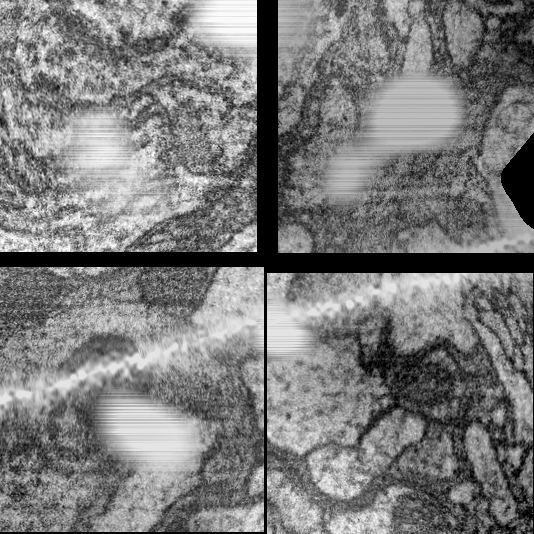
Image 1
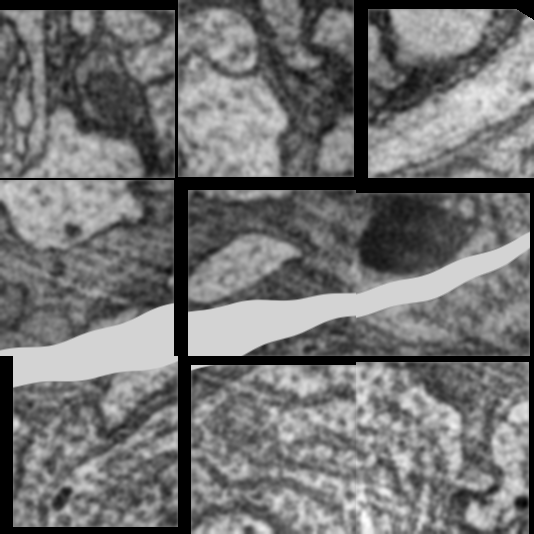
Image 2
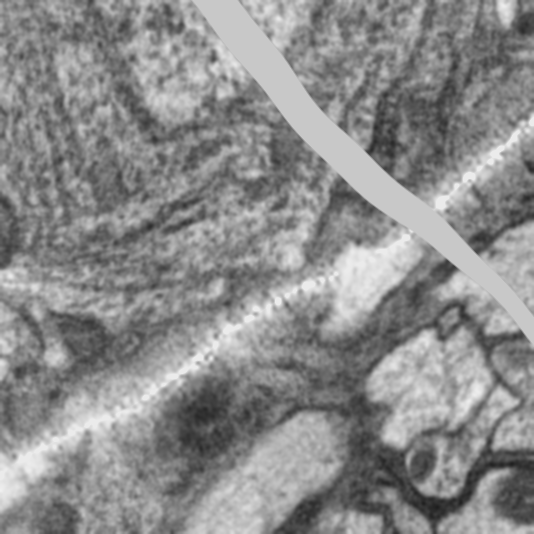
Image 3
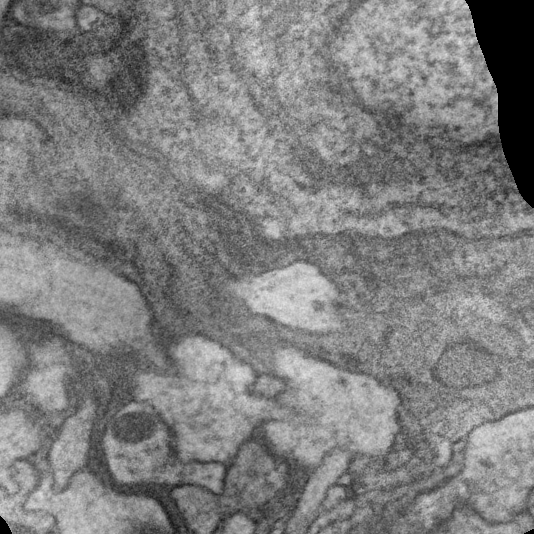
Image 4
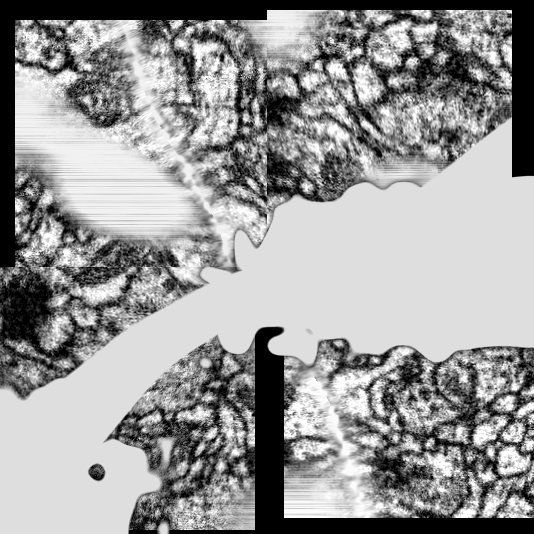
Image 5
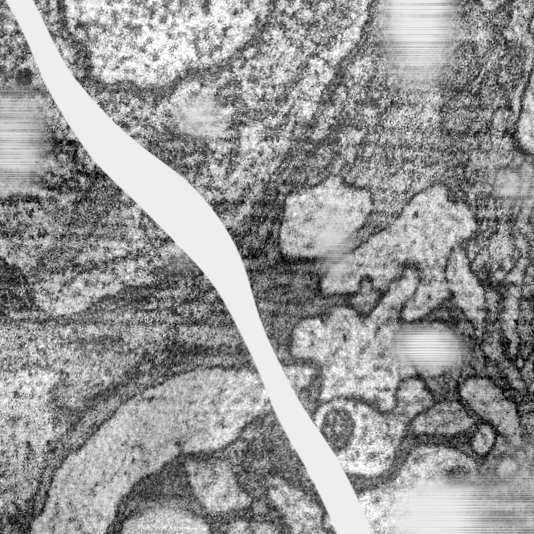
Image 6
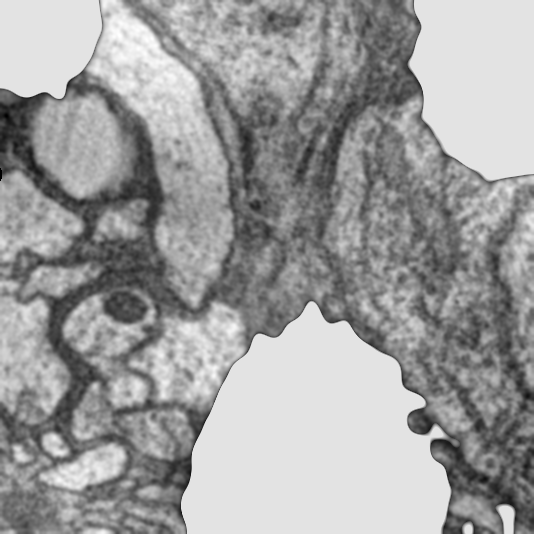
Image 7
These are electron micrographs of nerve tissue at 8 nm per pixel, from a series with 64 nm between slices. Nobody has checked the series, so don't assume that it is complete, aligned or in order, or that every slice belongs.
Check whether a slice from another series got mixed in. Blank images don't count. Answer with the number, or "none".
5

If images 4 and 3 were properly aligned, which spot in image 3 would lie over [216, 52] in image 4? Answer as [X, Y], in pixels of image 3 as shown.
[101, 260]

